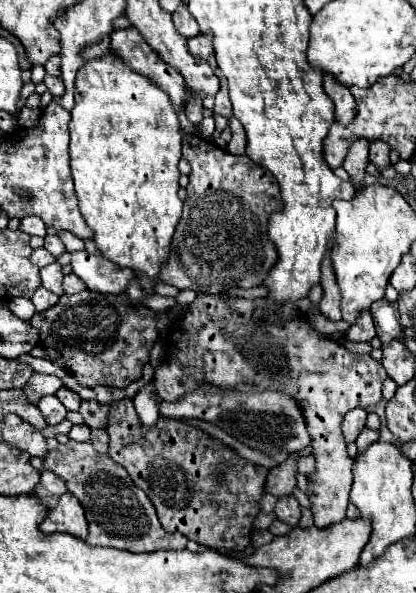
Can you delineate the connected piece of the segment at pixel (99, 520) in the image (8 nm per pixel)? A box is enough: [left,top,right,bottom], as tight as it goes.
[44,439,188,553]

